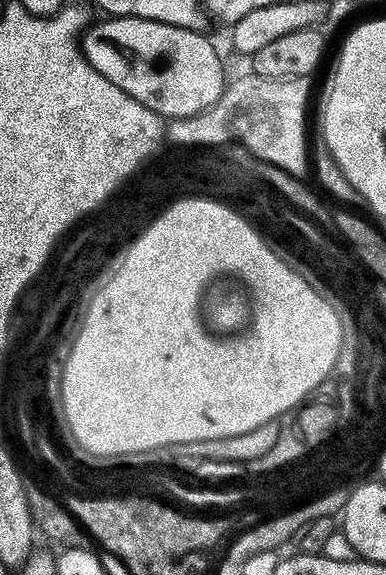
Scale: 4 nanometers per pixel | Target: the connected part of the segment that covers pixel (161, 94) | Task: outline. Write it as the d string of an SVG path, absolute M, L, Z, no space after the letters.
M112 16L103 18L100 24L92 23L81 37L83 57L109 82L121 86L125 94L137 98L149 110L158 116L178 118L196 116L211 108L221 98L225 87L223 64L219 61L219 52L203 37L202 31L181 26L169 26L165 22L149 22L149 18L129 18Z

